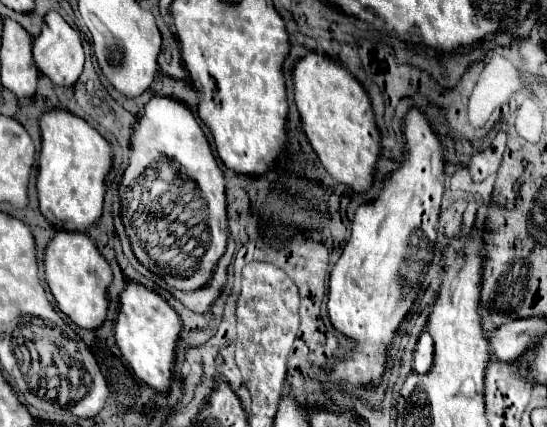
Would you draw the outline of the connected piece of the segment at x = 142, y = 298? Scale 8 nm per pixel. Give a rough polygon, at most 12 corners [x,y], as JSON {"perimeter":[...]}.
{"perimeter":[[127,283],[115,339],[135,375],[167,391],[181,319]]}

